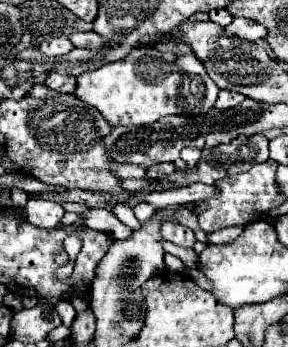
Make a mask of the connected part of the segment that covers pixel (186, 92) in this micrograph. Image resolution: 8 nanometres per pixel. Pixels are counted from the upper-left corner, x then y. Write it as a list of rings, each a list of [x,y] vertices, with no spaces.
[[[137,47],[121,61],[79,75],[75,89],[75,95],[99,109],[111,125],[149,125],[165,115],[205,115],[213,109],[217,93],[219,89],[193,53],[169,63],[153,47]]]

